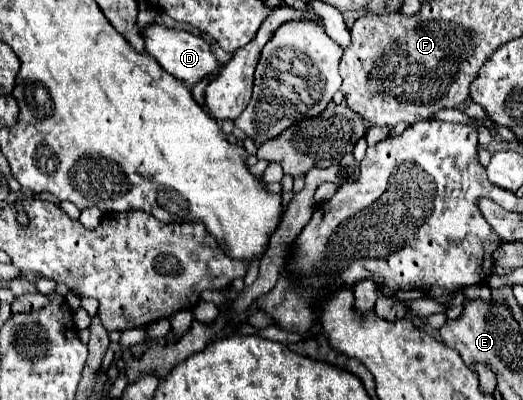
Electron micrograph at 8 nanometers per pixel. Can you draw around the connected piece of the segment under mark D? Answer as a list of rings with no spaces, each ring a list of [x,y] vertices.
[[[150,23],[148,27],[144,27],[144,43],[146,43],[146,53],[152,55],[166,73],[174,75],[176,79],[184,81],[186,85],[194,85],[200,79],[204,79],[206,75],[216,75],[220,71],[220,63],[212,55],[210,45],[202,37],[198,37],[190,31],[168,29],[164,25]]]

